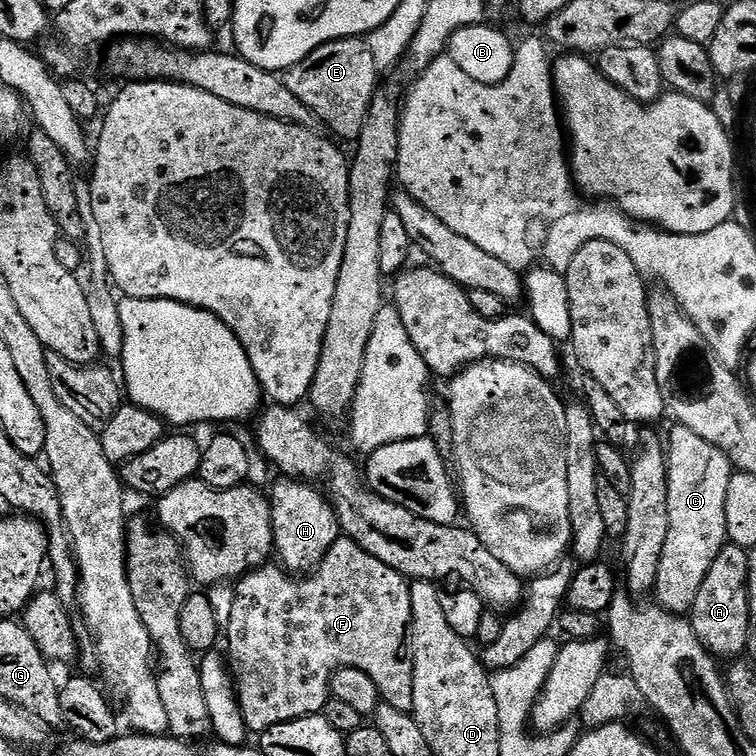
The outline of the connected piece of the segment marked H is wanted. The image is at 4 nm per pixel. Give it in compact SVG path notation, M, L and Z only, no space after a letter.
M280 478L271 488L272 546L275 559L293 574L314 571L322 562L322 558L326 558L330 546L334 546L334 542L342 538L340 523L332 504L323 491L312 482Z

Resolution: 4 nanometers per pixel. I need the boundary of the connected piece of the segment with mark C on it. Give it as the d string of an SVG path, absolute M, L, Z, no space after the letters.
M679 426L673 429L666 436L670 531L666 533L666 547L662 550L662 563L658 566L654 600L668 612L688 614L694 606L694 598L698 598L698 590L702 590L702 582L706 582L706 574L710 574L710 566L714 566L714 558L718 558L725 544L729 543L726 530L726 494L730 490L734 469L726 454L718 450L718 446L706 442L706 438L698 438L694 430Z

